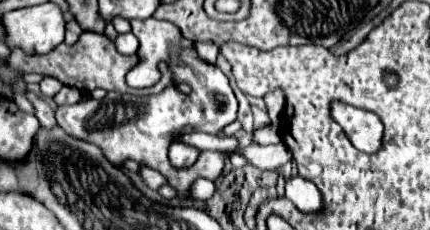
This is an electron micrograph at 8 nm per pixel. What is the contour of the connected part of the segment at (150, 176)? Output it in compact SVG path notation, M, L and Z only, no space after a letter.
M141 165L139 175L141 175L141 177L143 177L143 181L147 183L147 187L151 187L151 189L159 189L161 185L165 185L165 183L167 183L167 181L157 173L157 171L149 169L147 165Z

